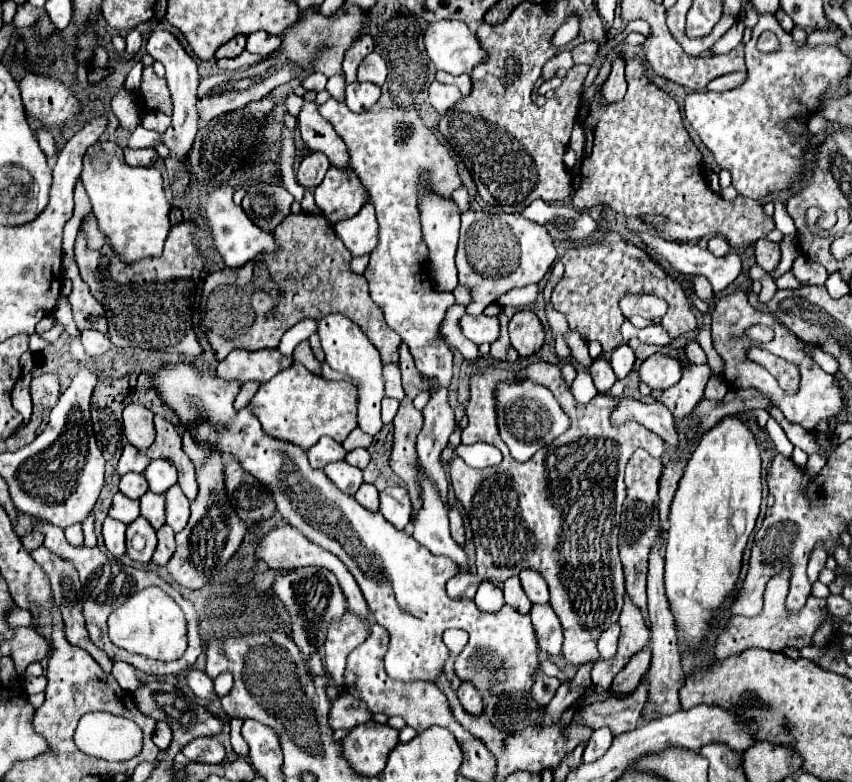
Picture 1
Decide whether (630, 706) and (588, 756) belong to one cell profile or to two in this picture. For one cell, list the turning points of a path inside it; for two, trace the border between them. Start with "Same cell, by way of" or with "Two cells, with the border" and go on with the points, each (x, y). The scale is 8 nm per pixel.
Two cells, with the border (594, 730), (600, 729), (604, 726), (608, 727), (611, 730), (611, 733), (614, 735), (614, 737)

